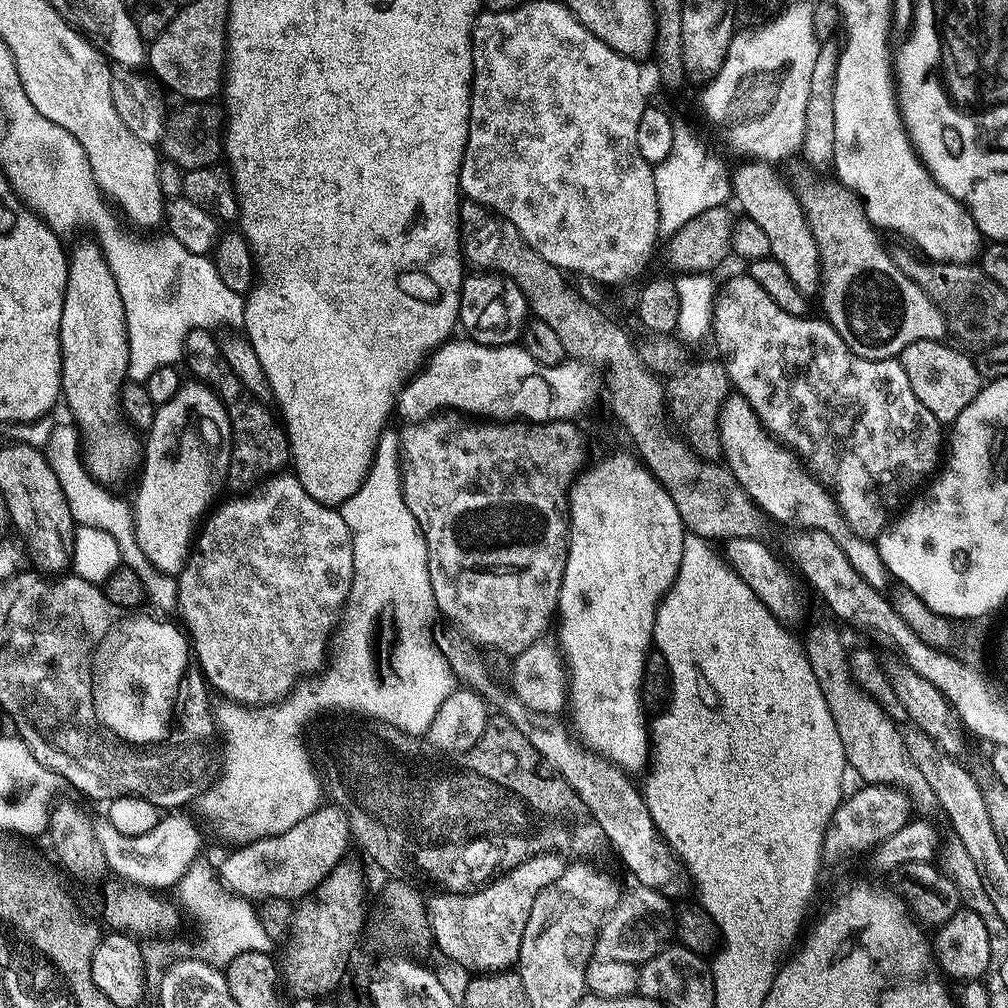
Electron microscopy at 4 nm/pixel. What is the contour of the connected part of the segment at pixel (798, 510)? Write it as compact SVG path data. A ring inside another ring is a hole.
M728 394L721 402L717 415L717 434L720 437L722 460L746 495L766 516L776 520L797 520L807 529L830 534L854 570L869 585L875 588L888 580L881 555L873 541L863 540L848 529L831 492L820 483L793 453L777 443L760 425L750 402L739 394Z

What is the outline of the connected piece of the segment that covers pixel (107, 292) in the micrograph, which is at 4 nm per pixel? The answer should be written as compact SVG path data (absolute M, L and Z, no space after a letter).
M99 247L92 248L76 248L71 249L70 259L68 261L68 285L64 291L64 306L62 308L62 322L60 323L60 361L62 362L62 370L60 371L60 387L62 389L63 403L68 403L68 408L72 411L71 419L74 421L76 428L79 429L82 436L82 457L91 476L105 486L113 486L119 480L124 480L132 471L139 469L142 464L142 440L138 435L137 429L129 424L125 414L124 407L120 404L120 392L123 391L126 377L128 374L128 327L126 326L126 313L124 311L124 303L118 294L118 286L114 274L110 270L110 266L106 262L103 253Z

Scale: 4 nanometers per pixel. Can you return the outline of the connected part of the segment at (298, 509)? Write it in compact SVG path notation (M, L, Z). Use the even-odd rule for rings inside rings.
M278 474L256 491L226 501L203 521L194 551L178 577L178 608L187 617L186 632L195 659L200 659L212 679L211 687L245 706L272 706L284 700L298 680L321 667L324 656L306 654L298 644L291 648L286 663L286 638L327 639L333 635L350 594L354 554L352 535L339 511L310 498L295 474Z

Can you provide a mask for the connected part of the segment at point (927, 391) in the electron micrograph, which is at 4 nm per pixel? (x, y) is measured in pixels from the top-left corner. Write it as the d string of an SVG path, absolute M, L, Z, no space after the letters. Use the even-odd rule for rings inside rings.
M919 340L910 342L898 357L902 370L906 370L906 378L910 378L910 390L918 394L918 402L944 426L951 425L958 414L974 402L982 387L982 372L977 361L975 364L966 353L959 352L964 350L956 348L951 348L944 340Z

